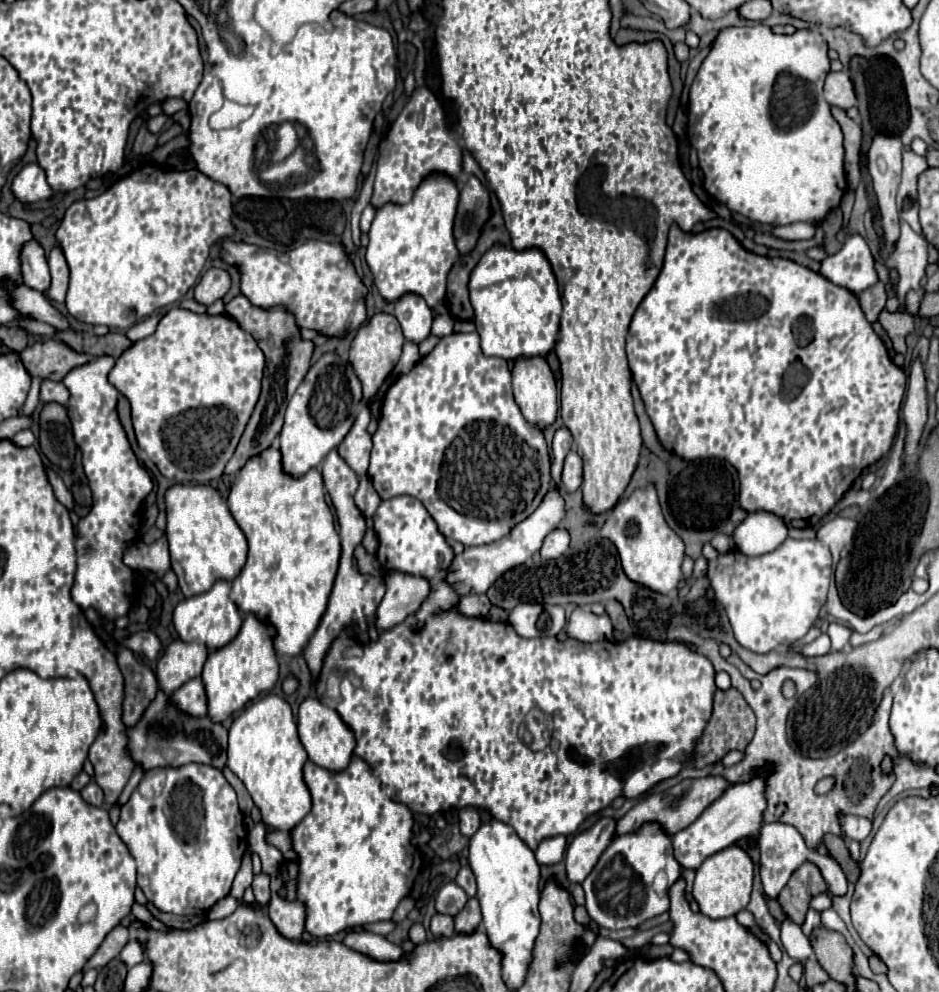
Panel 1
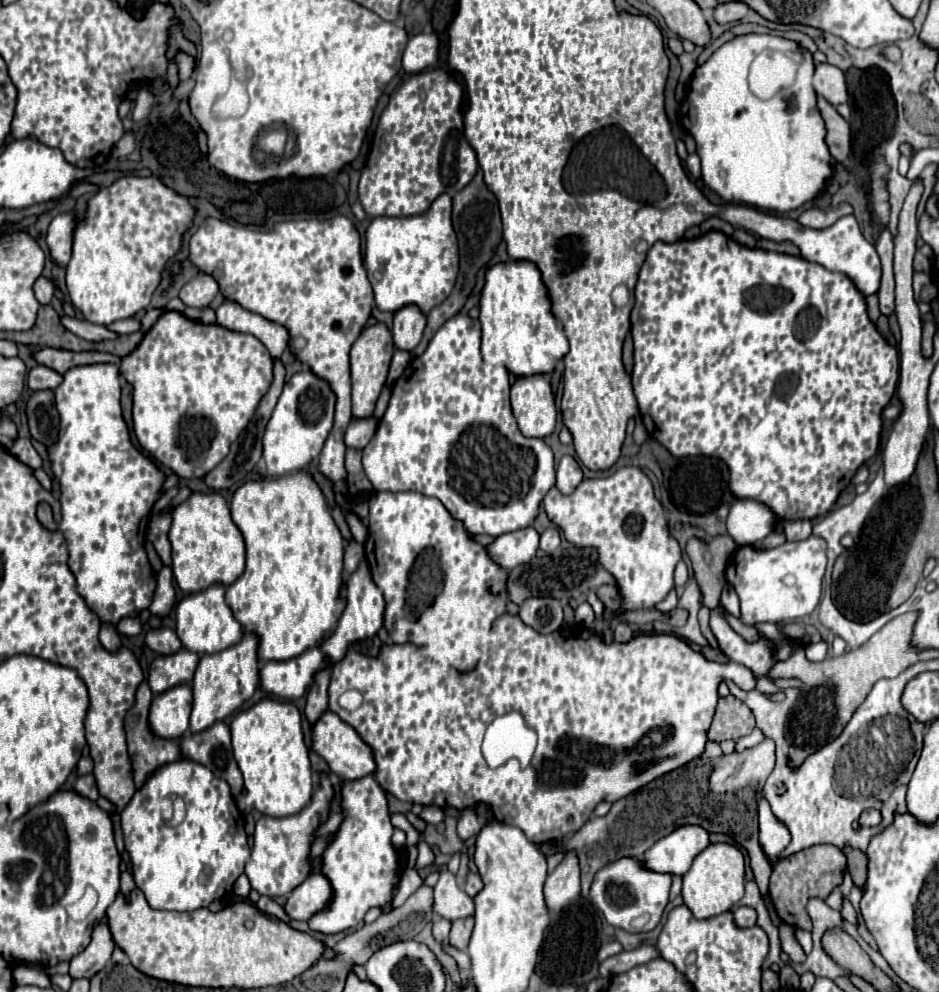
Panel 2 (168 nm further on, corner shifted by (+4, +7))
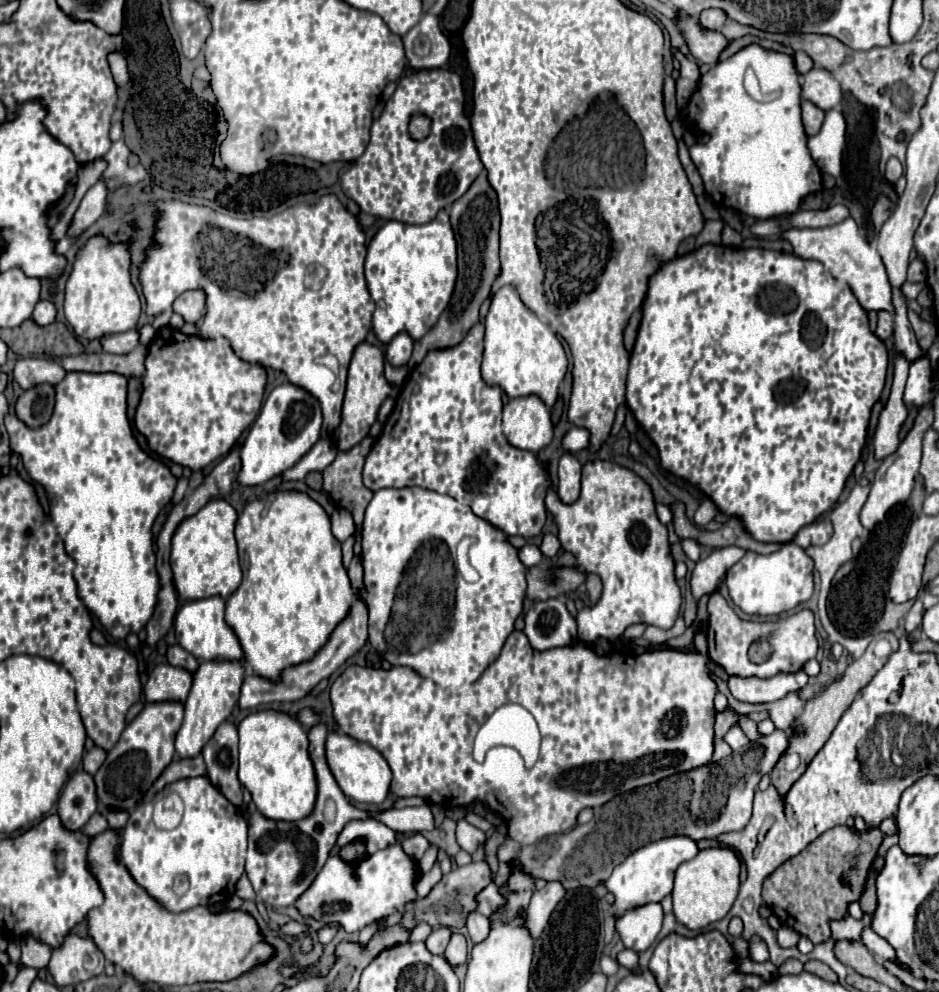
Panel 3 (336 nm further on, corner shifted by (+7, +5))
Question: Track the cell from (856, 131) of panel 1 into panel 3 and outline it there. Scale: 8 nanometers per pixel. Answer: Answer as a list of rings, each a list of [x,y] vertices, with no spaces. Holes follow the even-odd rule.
[[[802,100],[800,104],[802,108],[802,124],[804,124],[804,130],[808,136],[814,136],[818,134],[822,122],[824,122],[824,112],[820,108],[816,108],[812,102],[808,100]]]

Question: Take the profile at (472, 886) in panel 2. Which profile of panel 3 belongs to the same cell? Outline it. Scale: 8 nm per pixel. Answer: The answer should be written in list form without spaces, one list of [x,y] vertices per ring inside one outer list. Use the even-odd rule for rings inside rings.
[[[494,882],[478,894],[478,912],[480,914],[492,916],[492,912],[498,912],[502,906],[506,906],[506,900]]]

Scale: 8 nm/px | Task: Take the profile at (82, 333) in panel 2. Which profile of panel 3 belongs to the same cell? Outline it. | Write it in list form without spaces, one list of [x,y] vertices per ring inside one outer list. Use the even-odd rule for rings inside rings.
[[[130,330],[124,334],[112,334],[112,336],[104,336],[100,342],[102,342],[102,348],[110,354],[128,354],[140,344],[140,332]]]

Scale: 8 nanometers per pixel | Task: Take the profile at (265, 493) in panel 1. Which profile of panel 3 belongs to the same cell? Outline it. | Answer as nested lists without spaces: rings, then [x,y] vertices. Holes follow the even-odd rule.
[[[272,492],[262,500],[250,502],[238,518],[236,540],[244,580],[226,600],[226,624],[240,640],[244,660],[254,674],[270,682],[280,682],[282,670],[316,656],[354,604],[354,588],[342,566],[342,548],[332,536],[329,515],[304,492]]]

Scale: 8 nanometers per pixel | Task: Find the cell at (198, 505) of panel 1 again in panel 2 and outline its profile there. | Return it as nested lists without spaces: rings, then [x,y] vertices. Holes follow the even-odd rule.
[[[193,492],[185,502],[181,502],[173,512],[171,512],[171,530],[169,530],[169,542],[173,546],[173,576],[177,580],[177,586],[187,594],[187,592],[199,592],[205,590],[211,584],[225,584],[229,586],[235,582],[245,568],[245,542],[231,520],[229,506],[227,502],[217,494],[217,492]]]

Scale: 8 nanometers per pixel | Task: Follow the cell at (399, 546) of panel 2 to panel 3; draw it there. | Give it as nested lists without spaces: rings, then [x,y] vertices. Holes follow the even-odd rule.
[[[414,486],[414,488],[384,488],[384,490],[374,492],[374,498],[370,500],[370,504],[366,508],[364,526],[362,526],[362,566],[364,566],[364,588],[366,588],[364,600],[366,600],[366,606],[368,606],[368,640],[370,640],[370,644],[390,664],[412,668],[420,676],[434,680],[434,684],[440,686],[440,688],[472,684],[482,676],[482,672],[500,656],[500,650],[502,650],[506,638],[514,630],[516,618],[522,614],[522,606],[524,606],[524,598],[526,598],[526,566],[522,564],[522,560],[518,556],[518,550],[508,542],[508,534],[504,534],[496,526],[488,524],[488,520],[476,516],[466,502],[458,502],[452,496],[444,496],[444,494],[420,488],[420,486]],[[468,534],[478,538],[478,542],[472,548],[474,550],[474,554],[472,554],[474,560],[472,562],[474,562],[476,570],[480,572],[480,580],[474,582],[474,584],[468,584],[456,572],[454,562],[452,562],[452,554],[456,550],[456,544]]]

